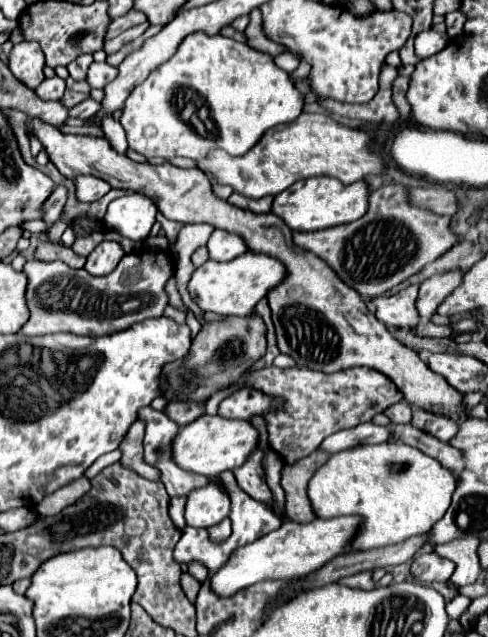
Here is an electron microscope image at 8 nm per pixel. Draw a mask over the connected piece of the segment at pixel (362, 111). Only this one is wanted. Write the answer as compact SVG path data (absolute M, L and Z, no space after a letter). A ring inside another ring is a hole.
M386 64L382 68L382 76L380 76L380 90L368 104L354 106L354 104L342 104L342 102L320 100L320 98L318 98L318 104L322 104L326 110L330 110L338 116L358 118L364 122L396 122L400 118L400 114L392 102L392 82L396 80L396 76L398 76L398 70Z

